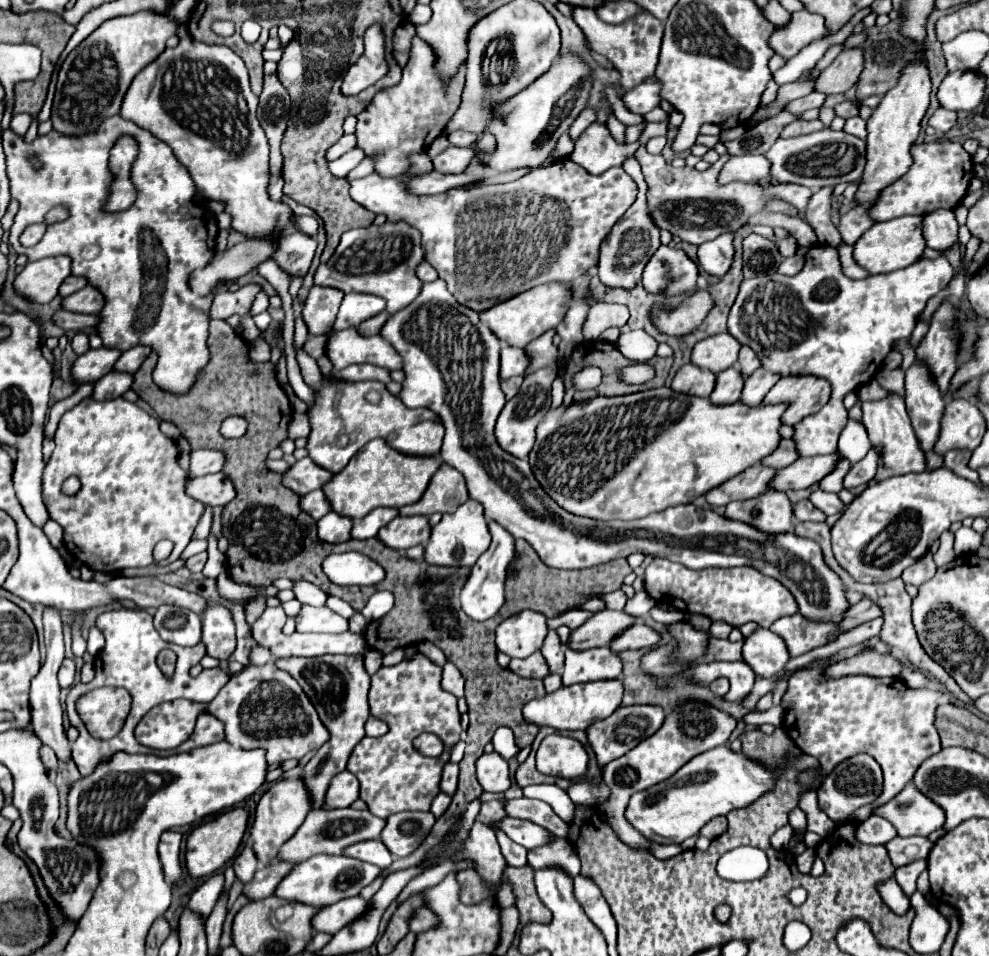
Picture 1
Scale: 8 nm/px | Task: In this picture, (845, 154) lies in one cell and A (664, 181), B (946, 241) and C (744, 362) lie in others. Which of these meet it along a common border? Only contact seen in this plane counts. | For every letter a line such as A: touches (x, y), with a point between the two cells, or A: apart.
A: touches (798, 183)
B: apart
C: apart

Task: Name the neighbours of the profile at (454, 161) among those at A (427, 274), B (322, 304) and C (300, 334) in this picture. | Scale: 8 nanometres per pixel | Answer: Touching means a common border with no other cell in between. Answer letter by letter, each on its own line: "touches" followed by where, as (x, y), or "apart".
A: apart
B: apart
C: apart

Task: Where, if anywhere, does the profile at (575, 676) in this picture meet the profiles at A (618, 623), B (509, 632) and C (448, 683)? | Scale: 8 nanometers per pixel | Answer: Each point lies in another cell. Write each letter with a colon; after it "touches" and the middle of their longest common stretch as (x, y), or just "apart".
A: touches (585, 649)
B: apart
C: apart

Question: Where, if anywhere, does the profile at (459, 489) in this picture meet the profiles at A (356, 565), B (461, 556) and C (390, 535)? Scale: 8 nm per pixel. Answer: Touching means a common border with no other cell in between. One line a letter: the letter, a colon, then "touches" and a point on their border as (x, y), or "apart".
A: apart
B: touches (457, 508)
C: touches (413, 515)

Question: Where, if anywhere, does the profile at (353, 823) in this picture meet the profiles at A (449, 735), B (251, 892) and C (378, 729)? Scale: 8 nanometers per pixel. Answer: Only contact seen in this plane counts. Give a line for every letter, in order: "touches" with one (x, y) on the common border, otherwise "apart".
A: touches (375, 815)
B: touches (282, 862)
C: apart

